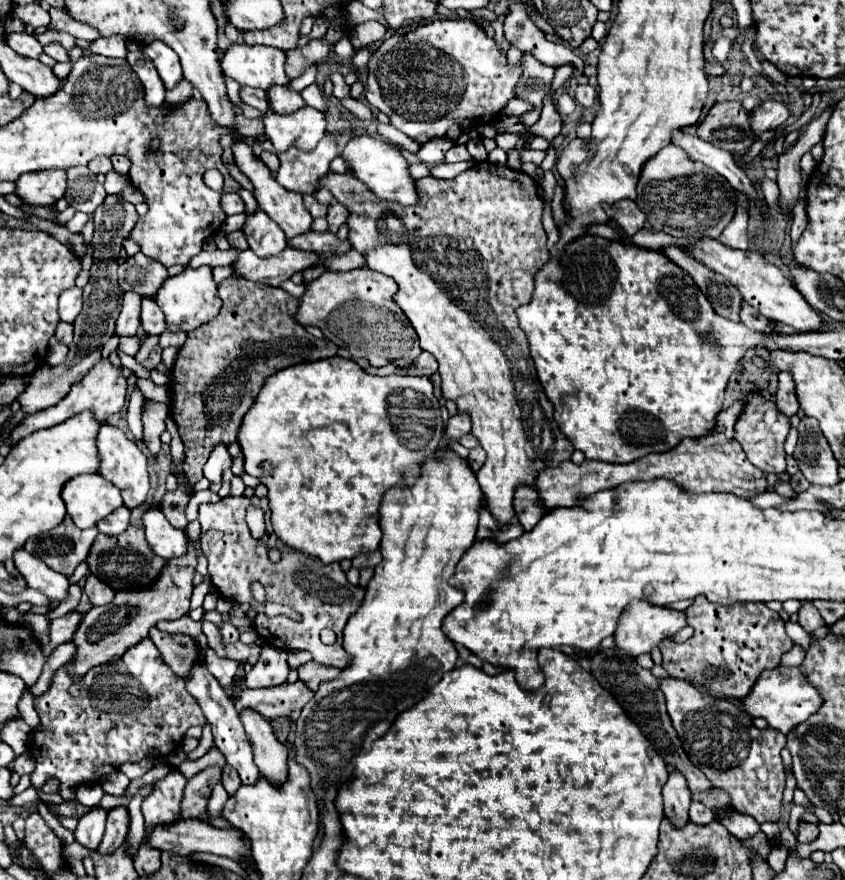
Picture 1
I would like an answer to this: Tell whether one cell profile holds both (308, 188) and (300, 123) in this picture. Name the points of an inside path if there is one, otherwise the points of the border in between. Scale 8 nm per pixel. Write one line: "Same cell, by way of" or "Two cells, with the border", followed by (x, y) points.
Two cells, with the border (278, 154), (288, 151), (290, 147), (297, 147), (300, 148), (300, 151), (310, 152), (317, 147), (317, 144), (326, 134)

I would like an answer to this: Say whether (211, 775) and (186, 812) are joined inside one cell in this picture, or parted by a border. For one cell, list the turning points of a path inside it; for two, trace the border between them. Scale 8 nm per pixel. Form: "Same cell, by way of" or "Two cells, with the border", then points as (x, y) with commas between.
Same cell, by way of (189, 788)

